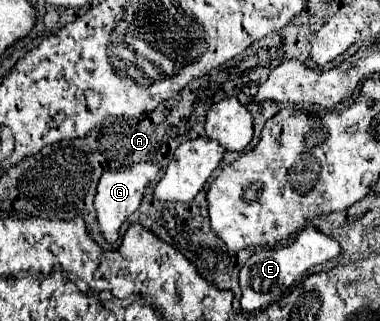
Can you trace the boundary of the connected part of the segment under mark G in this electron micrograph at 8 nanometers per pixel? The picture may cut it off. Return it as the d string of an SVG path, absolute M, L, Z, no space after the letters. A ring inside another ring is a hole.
M142 162L142 164L134 164L130 166L130 170L116 170L116 172L104 172L98 188L96 188L96 198L94 198L94 206L96 206L96 216L98 216L98 226L102 236L106 238L108 244L114 244L120 238L120 226L126 222L126 218L138 210L144 188L148 182L152 182L158 176L160 166L150 164L150 162Z

